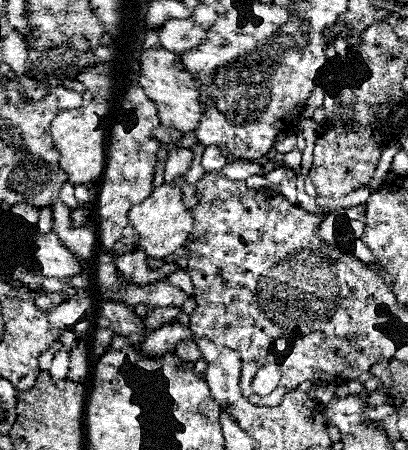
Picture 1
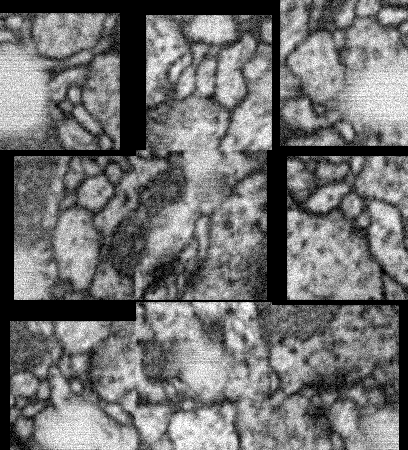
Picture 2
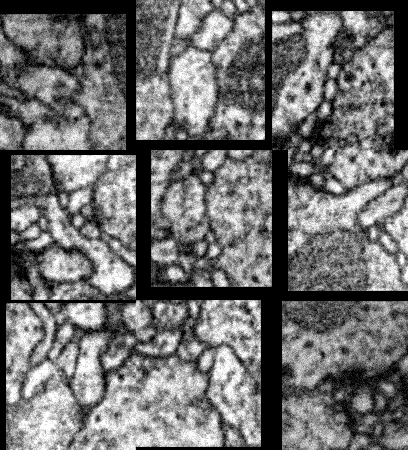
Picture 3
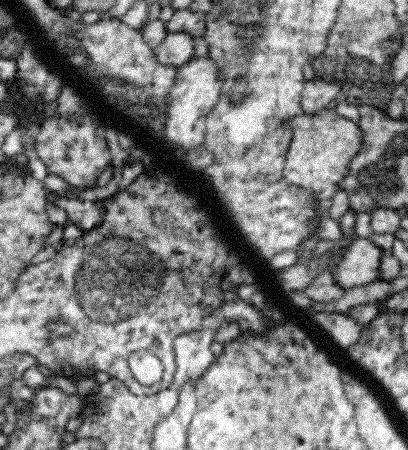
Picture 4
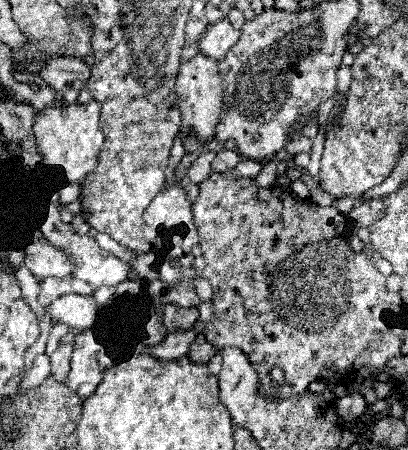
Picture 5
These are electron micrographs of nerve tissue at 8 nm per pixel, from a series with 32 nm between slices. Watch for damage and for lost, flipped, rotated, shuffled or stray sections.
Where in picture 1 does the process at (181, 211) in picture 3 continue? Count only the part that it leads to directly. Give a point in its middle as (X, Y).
(164, 224)

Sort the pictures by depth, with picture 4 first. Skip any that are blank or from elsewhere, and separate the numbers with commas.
4, 1, 2, 5, 3

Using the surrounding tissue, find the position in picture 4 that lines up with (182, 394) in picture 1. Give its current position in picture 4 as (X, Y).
(236, 377)

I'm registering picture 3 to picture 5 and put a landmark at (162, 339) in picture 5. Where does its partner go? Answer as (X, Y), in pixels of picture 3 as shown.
(151, 335)

